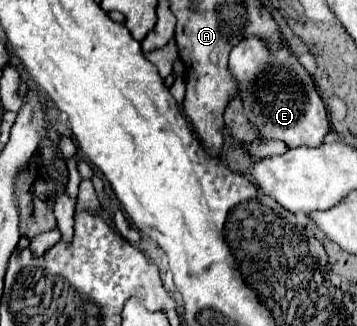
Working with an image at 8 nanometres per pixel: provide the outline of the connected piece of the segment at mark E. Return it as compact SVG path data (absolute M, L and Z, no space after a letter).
M259 38L241 40L231 50L229 70L239 80L245 116L267 140L283 140L289 148L319 146L323 142L329 132L327 108L317 94L313 78L285 46L271 54Z

